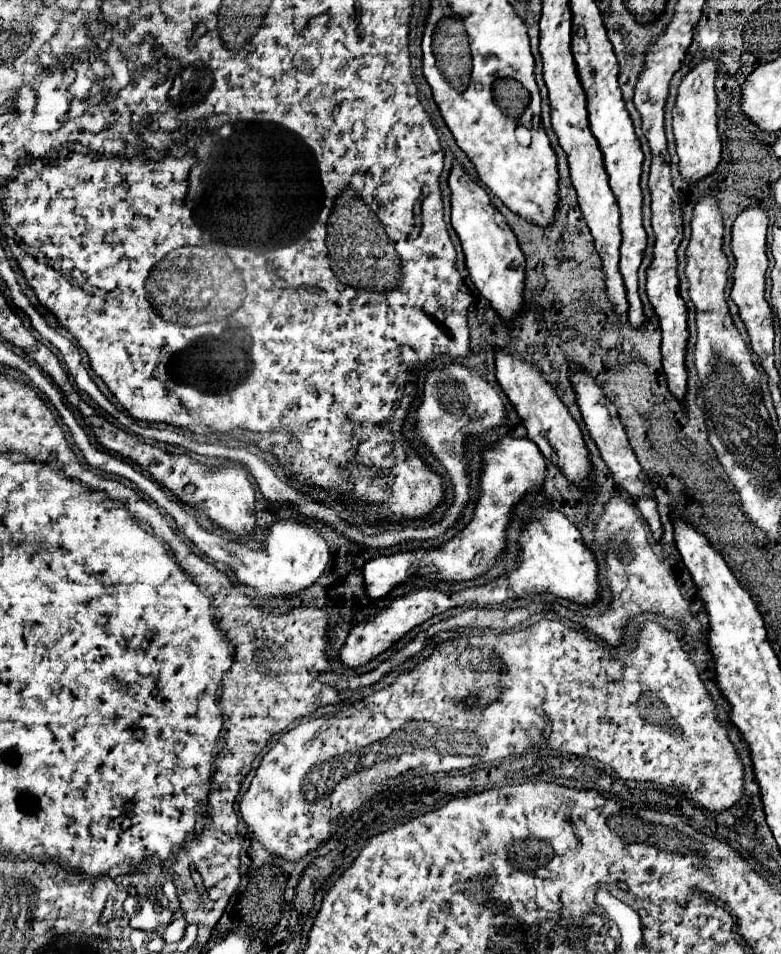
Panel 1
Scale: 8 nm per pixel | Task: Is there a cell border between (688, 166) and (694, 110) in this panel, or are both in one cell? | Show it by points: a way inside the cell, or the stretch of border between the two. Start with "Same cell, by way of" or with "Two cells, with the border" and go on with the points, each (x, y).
Same cell, by way of (686, 159)

